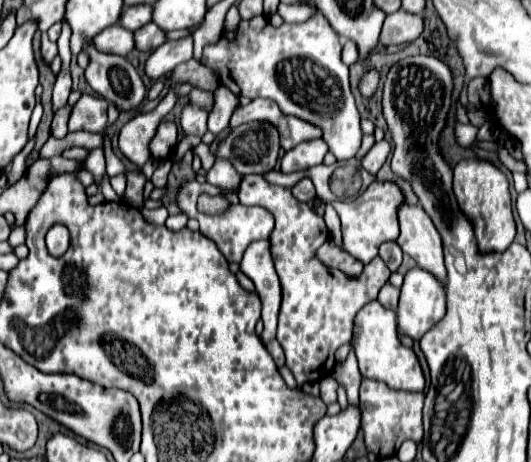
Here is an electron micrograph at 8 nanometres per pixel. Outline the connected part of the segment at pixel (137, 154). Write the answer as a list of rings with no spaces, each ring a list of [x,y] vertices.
[[[170,88],[170,92],[156,104],[156,108],[132,118],[120,130],[120,150],[138,168],[144,166],[144,162],[150,158],[148,146],[152,140],[152,132],[158,128],[158,124],[164,120],[164,116],[172,110],[174,104],[176,104],[176,94]]]

